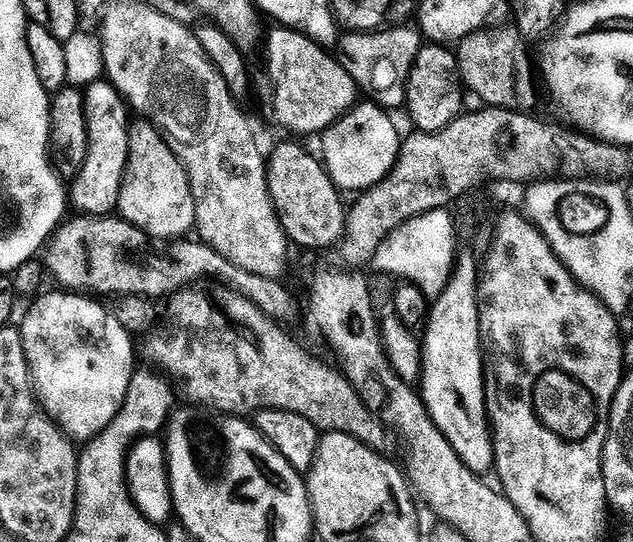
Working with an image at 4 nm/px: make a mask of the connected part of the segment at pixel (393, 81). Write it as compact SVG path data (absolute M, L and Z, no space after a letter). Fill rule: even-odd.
M390 27L373 31L362 31L360 33L342 34L335 43L335 58L339 65L343 65L343 69L347 69L347 73L351 73L351 77L358 85L362 92L365 91L372 102L380 105L382 108L389 107L405 107L405 81L409 78L410 67L413 64L418 52L423 46L423 35L420 30L412 31L409 27Z

